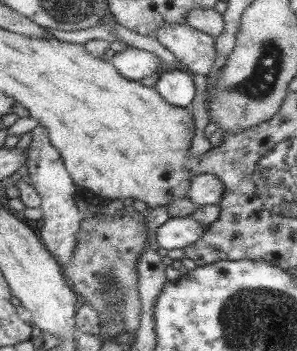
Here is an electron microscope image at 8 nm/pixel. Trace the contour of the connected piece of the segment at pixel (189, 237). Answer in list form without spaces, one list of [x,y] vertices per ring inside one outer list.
[[[170,216],[170,219],[158,228],[157,242],[161,248],[167,250],[187,249],[188,246],[196,244],[200,240],[202,234],[205,234],[206,228],[191,216]]]

